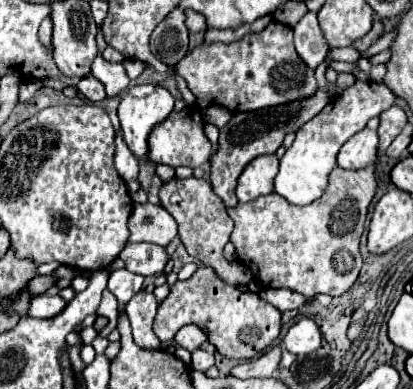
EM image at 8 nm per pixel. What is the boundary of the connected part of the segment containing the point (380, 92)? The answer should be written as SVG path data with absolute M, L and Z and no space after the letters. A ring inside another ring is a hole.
M356 81L352 87L344 89L314 119L300 127L292 147L286 149L286 155L280 159L280 171L274 179L274 191L294 205L308 205L316 201L328 187L328 175L336 167L336 155L340 147L352 135L362 131L368 119L378 117L382 111L390 109L394 101L396 95L392 93L392 89L376 81Z

